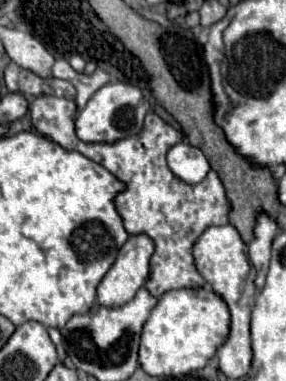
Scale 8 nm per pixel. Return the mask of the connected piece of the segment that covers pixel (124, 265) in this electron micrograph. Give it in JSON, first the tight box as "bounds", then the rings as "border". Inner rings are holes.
{"bounds":[97,235,153,307],"border":[[[147,235],[129,237],[119,255],[97,287],[97,301],[103,307],[121,307],[145,285],[149,277],[149,257],[153,241]]]}

